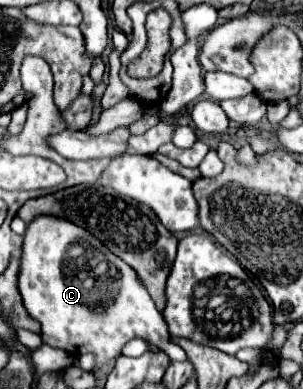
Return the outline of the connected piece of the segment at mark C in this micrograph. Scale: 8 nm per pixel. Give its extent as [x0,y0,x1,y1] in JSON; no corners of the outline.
[18,215,188,367]

